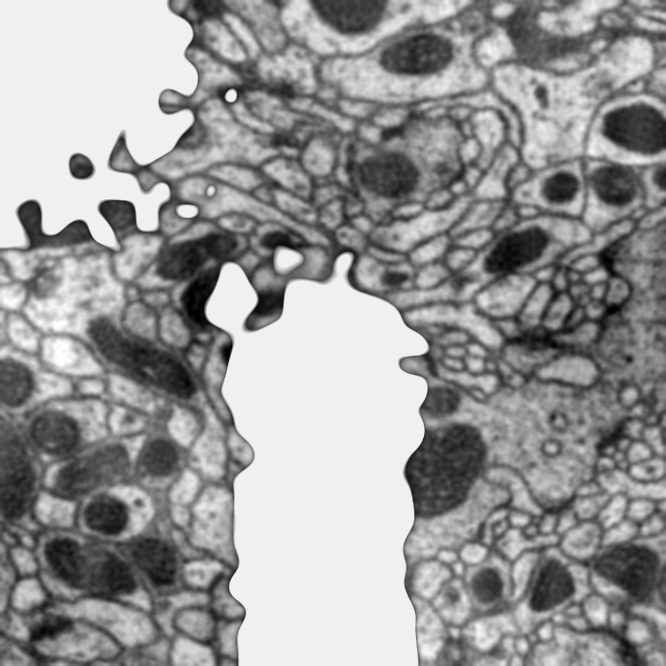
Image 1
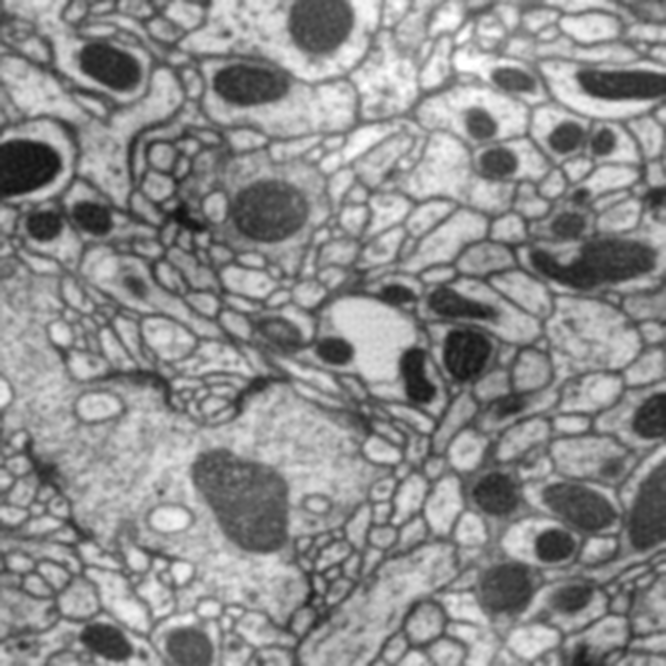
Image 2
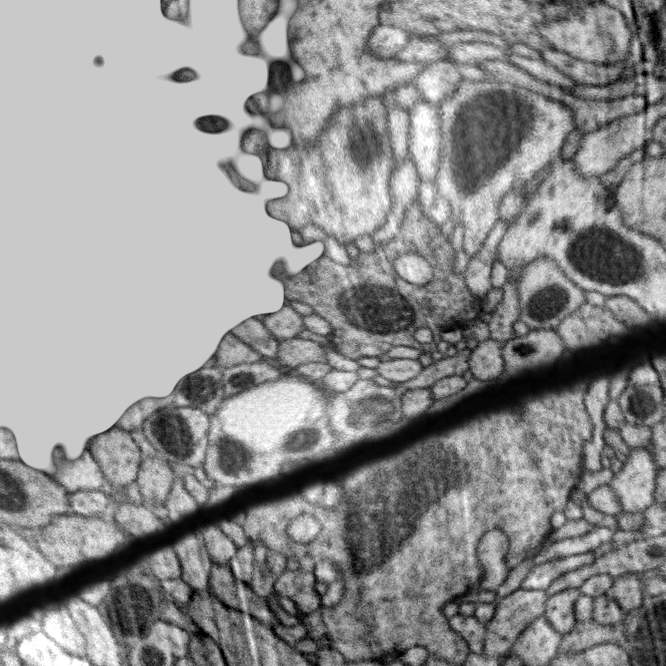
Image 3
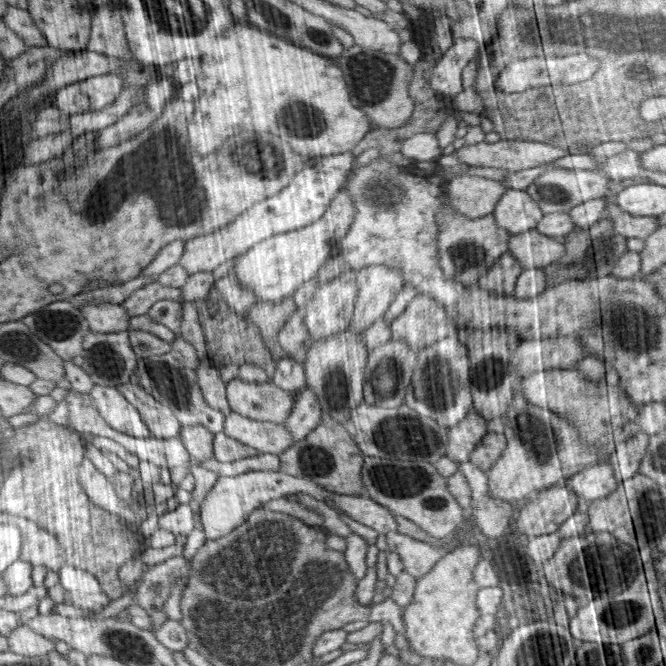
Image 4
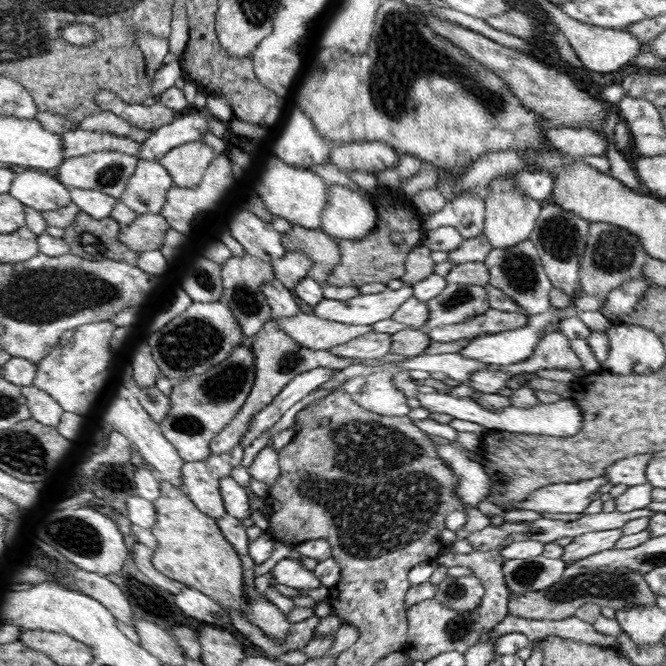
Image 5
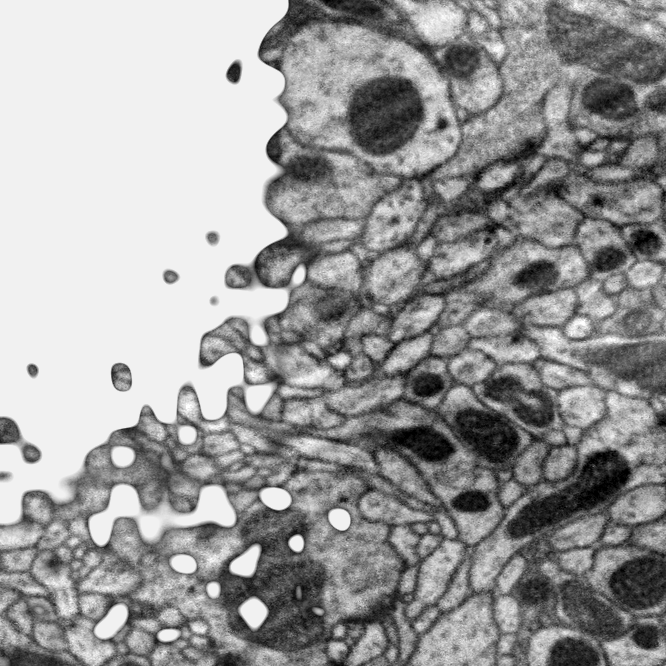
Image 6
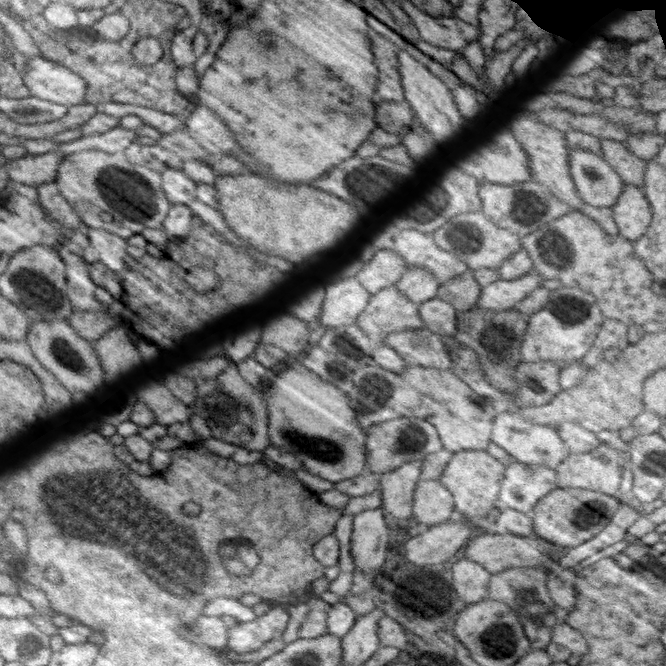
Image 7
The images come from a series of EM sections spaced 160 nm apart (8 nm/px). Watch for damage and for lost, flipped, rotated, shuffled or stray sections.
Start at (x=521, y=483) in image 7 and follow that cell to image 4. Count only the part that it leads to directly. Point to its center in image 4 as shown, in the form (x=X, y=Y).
(x=597, y=483)

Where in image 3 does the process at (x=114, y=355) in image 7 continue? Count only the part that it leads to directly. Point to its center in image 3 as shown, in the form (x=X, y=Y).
(x=486, y=363)

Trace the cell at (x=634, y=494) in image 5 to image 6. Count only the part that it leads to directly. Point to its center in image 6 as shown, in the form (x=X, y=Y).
(x=55, y=577)

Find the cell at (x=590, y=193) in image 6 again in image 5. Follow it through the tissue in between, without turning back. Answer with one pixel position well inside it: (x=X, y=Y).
(x=76, y=143)

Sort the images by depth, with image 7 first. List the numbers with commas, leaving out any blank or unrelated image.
7, 3, 2, 1, 6, 5, 4

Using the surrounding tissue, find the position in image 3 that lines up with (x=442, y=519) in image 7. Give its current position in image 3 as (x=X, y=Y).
(x=147, y=509)

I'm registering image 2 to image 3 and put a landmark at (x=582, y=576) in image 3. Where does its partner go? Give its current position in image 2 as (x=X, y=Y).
(x=36, y=562)

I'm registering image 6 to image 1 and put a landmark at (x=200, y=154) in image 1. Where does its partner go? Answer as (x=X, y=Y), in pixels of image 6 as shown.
(x=515, y=297)

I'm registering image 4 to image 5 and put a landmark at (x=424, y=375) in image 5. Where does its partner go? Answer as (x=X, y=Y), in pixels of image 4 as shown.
(x=189, y=478)

